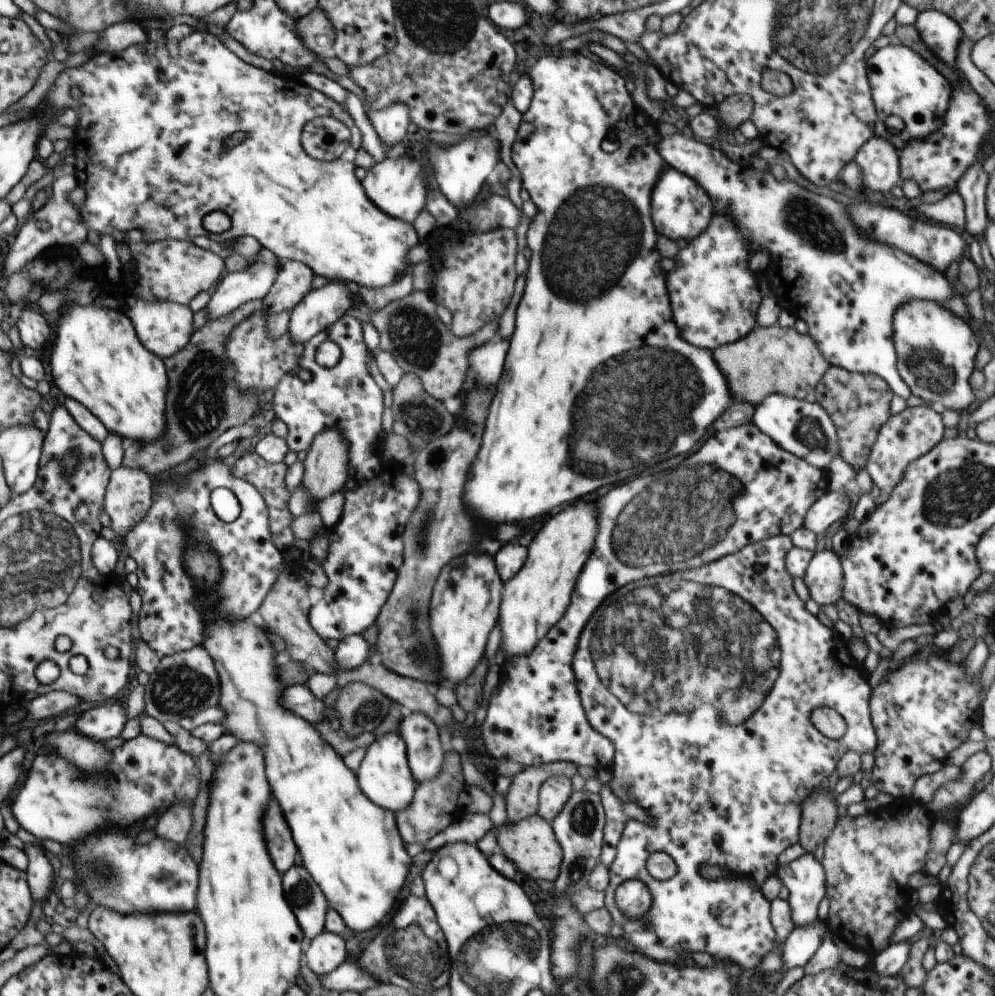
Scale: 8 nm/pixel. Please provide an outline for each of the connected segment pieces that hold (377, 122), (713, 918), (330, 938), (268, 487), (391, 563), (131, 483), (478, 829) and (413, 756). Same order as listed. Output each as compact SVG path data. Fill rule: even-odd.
M400 103L388 105L380 112L368 110L368 118L381 138L385 151L404 140L411 123L408 109Z
M774 535L773 537L755 542L754 544L749 544L744 546L738 550L738 552L723 556L721 559L717 561L692 568L685 568L683 570L679 570L675 573L666 573L662 574L662 576L652 576L652 578L648 578L648 582L652 582L652 586L646 586L646 579L644 579L644 586L640 588L640 584L630 583L626 586L622 586L622 588L618 588L614 594L611 594L604 600L604 602L594 611L594 614L590 617L590 620L586 623L584 630L581 632L581 637L579 638L576 652L574 653L573 658L573 671L575 674L575 679L578 687L578 694L581 698L582 706L585 710L587 719L591 724L591 727L594 730L597 730L600 734L603 734L606 738L609 738L615 746L615 757L613 758L613 762L611 770L613 772L613 779L610 783L611 789L614 791L614 794L624 802L635 802L640 808L643 808L651 817L651 820L654 823L643 823L638 819L630 819L627 822L626 827L623 830L621 838L617 845L617 854L614 862L609 866L609 885L605 890L605 907L608 912L610 912L614 924L618 924L624 929L623 937L628 940L628 944L633 944L633 946L628 946L628 952L637 952L643 954L646 958L653 960L657 963L664 963L667 965L672 965L675 967L680 967L684 961L684 958L688 956L688 954L692 954L693 952L706 952L706 954L710 954L714 959L717 959L720 962L728 960L732 965L739 966L743 971L745 970L754 970L754 968L758 968L760 966L760 962L762 962L762 958L770 952L770 950L774 950L776 948L776 935L774 932L774 927L772 927L772 923L770 923L770 901L764 897L762 891L760 890L760 886L764 884L764 881L775 874L777 868L779 867L779 856L786 850L789 846L796 844L799 842L799 826L801 825L801 810L803 807L803 802L806 800L806 797L816 788L822 786L824 782L828 781L828 777L834 772L834 769L837 768L838 761L840 757L848 751L856 751L862 754L863 752L870 752L870 750L874 750L877 747L877 736L874 725L872 724L872 719L870 717L870 707L869 700L871 697L871 692L873 691L868 684L868 673L863 664L858 663L854 660L849 654L849 643L844 640L836 629L832 630L824 626L820 623L818 617L812 615L809 611L807 611L804 607L804 603L800 600L793 587L793 578L790 576L787 571L785 565L785 558L787 552L793 547L793 542L790 536L788 535ZM670 656L678 656L678 660L674 658L674 668L670 668L670 664L668 660L670 660ZM828 707L833 708L836 712L840 713L840 716L844 718L847 724L848 732L844 733L842 738L838 740L832 740L827 736L824 736L813 724L811 721L811 714L815 708ZM653 852L667 852L677 864L677 872L676 875L667 881L659 881L650 876L648 871L646 870L646 860ZM704 864L712 864L712 866L719 866L722 869L727 869L729 872L732 871L741 875L743 878L734 879L728 878L725 876L720 880L707 880L702 877L700 873L700 867ZM630 879L638 879L642 882L646 883L648 890L650 891L652 897L652 906L648 911L647 915L644 915L641 919L631 919L628 918L625 914L620 912L620 909L615 905L615 892L618 886L622 884L624 881Z
M326 930L307 941L304 951L308 968L316 975L331 973L350 956L344 939Z
M251 450L249 453L240 457L237 460L232 460L231 473L236 478L244 479L250 484L253 484L258 492L261 492L262 498L266 501L269 510L269 523L272 532L272 540L274 546L279 548L281 552L288 549L295 541L294 533L291 529L294 516L289 509L289 500L291 492L287 489L285 476L287 467L284 463L269 463L266 462L258 453Z
M345 313L328 329L320 331L303 345L305 349L299 365L311 374L310 379L305 381L295 373L283 376L274 388L272 404L276 418L287 426L289 433L285 440L289 450L297 453L300 450L307 451L313 438L330 427L336 427L349 444L349 473L342 490L345 498L343 515L330 522L326 547L329 553L322 563L328 585L324 588L322 600L311 606L308 615L310 626L321 639L341 641L346 637L364 633L366 628L377 620L386 599L392 592L397 572L403 565L403 532L409 516L417 507L421 492L416 479L413 476L409 478L402 472L401 463L396 462L394 458L385 458L380 448L372 448L376 436L382 434L384 401L383 390L378 387L368 371L368 361L373 356L366 346L361 322ZM326 339L334 341L341 350L340 362L331 369L318 366L314 360L318 344Z
M124 466L112 470L112 478L108 486L108 492L105 496L105 506L103 511L108 514L112 522L112 530L115 534L121 536L123 540L113 540L114 546L120 553L124 550L124 538L137 525L143 522L143 518L148 514L153 503L153 478L147 475L144 470L129 469Z
M466 813L454 820L453 825L448 826L428 842L423 844L424 850L438 850L447 844L458 842L469 842L476 845L476 842L485 835L485 828L492 826L490 817L484 813Z
M405 712L399 734L407 746L408 764L416 782L434 778L441 771L444 753L437 724L423 712Z

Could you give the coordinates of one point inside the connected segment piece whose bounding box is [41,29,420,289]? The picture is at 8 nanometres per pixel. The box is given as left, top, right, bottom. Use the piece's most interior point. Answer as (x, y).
(152, 119)

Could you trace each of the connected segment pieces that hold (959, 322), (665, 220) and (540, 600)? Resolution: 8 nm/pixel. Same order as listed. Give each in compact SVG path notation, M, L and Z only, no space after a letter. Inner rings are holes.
M912 299L907 303L898 305L898 308L895 308L893 314L893 343L895 346L895 351L898 357L897 360L897 369L899 375L902 377L902 380L907 384L907 387L910 388L912 394L914 396L920 396L924 398L926 402L932 404L932 406L936 406L937 409L943 410L951 408L952 410L957 410L960 412L962 408L968 408L972 402L975 400L975 392L972 391L970 387L970 383L968 379L970 375L975 370L975 358L977 357L977 352L979 349L979 340L977 339L977 334L973 331L973 328L968 324L968 322L964 321L962 317L958 317L954 313L952 313L949 309L943 307L940 303L936 301L929 300L920 300L920 299Z
M665 166L657 186L653 188L651 206L652 220L658 234L670 240L684 238L688 242L708 228L715 213L708 193L694 179L670 166Z
M596 502L570 503L562 510L552 513L539 527L531 544L527 547L527 559L524 566L508 582L503 584L502 600L499 606L499 620L502 640L500 648L505 652L505 660L518 655L531 653L539 640L562 618L570 604L580 571L593 552L599 529L599 514Z

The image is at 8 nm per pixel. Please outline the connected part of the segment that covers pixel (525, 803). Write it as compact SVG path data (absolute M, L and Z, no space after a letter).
M558 762L550 766L534 765L518 771L511 778L508 792L504 795L508 822L517 823L519 820L537 814L540 790L545 780L558 774L571 779L576 773L577 766L566 762Z

